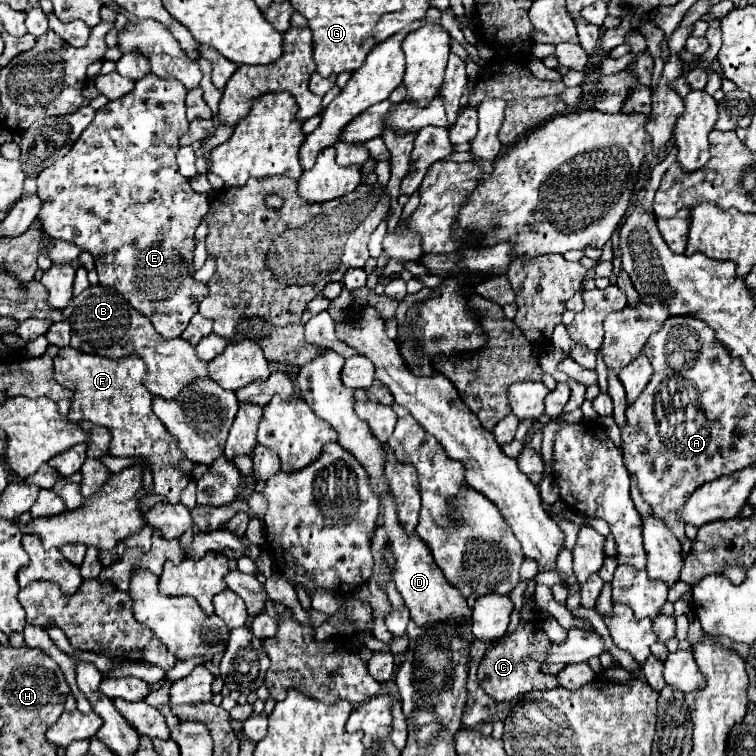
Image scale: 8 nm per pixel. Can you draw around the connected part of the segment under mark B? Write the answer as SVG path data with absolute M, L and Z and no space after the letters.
M95 284L85 288L77 298L73 298L73 302L75 310L69 316L71 346L83 352L93 350L109 358L137 354L147 364L143 384L155 396L175 400L175 396L179 396L179 392L183 392L183 388L193 384L197 378L207 378L207 364L195 356L195 348L191 344L187 344L183 338L167 340L159 336L149 318L131 308L131 304L127 304L127 300L119 292L115 292L115 288Z

